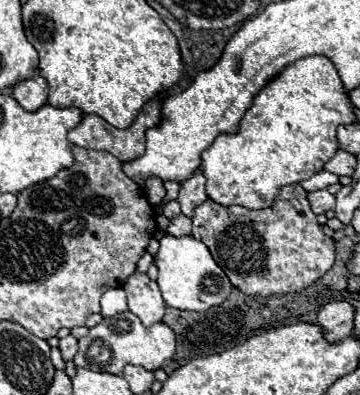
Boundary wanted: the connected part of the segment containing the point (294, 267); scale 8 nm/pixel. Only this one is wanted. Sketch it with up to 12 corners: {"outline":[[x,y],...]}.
{"outline":[[301,184],[263,210],[205,200],[193,238],[247,296],[335,260]]}

